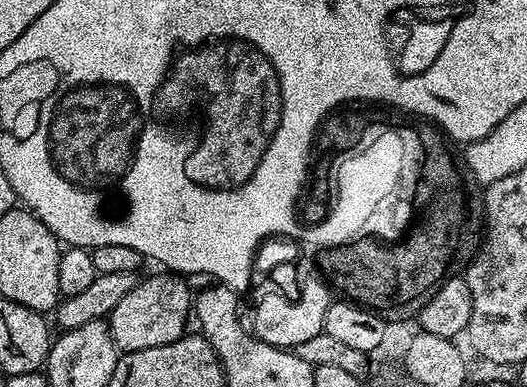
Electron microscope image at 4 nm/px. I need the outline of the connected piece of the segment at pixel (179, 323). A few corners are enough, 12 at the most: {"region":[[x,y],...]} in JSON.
{"region":[[179,273],[140,278],[109,326],[120,352],[182,339],[193,291]]}

